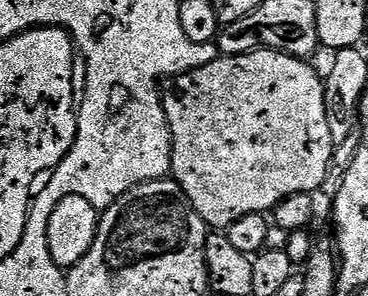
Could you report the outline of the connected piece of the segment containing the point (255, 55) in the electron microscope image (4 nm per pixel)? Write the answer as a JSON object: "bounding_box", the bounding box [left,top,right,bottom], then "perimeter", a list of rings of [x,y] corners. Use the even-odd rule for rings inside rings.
{"bounding_box":[161,48,337,230],"perimeter":[[[257,48],[245,54],[236,56],[216,55],[213,62],[209,62],[200,68],[194,68],[191,72],[184,72],[181,76],[176,76],[166,85],[161,99],[163,109],[167,115],[167,125],[171,127],[171,172],[173,179],[180,188],[183,195],[187,197],[191,208],[207,224],[211,230],[226,230],[230,224],[237,222],[237,218],[245,218],[245,214],[257,214],[258,212],[267,214],[274,210],[285,198],[293,194],[302,192],[312,192],[325,182],[327,170],[333,163],[333,157],[337,145],[329,134],[329,122],[325,118],[325,94],[323,93],[324,77],[315,73],[315,68],[307,60],[298,60],[295,56],[290,56],[284,52],[278,52],[272,48]],[[275,156],[299,156],[299,180],[291,176],[286,180],[283,176],[278,176],[275,171],[279,164],[275,161]]]}

